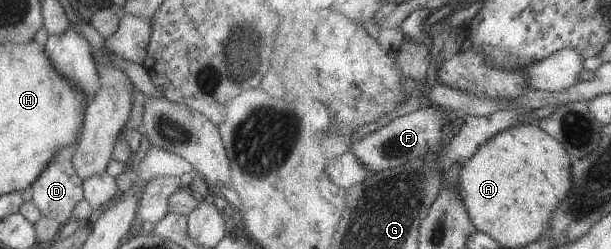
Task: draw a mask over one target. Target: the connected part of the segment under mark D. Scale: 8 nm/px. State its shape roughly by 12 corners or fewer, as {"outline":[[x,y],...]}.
{"outline":[[62,147],[30,185],[31,202],[60,225],[83,198],[72,165]]}

